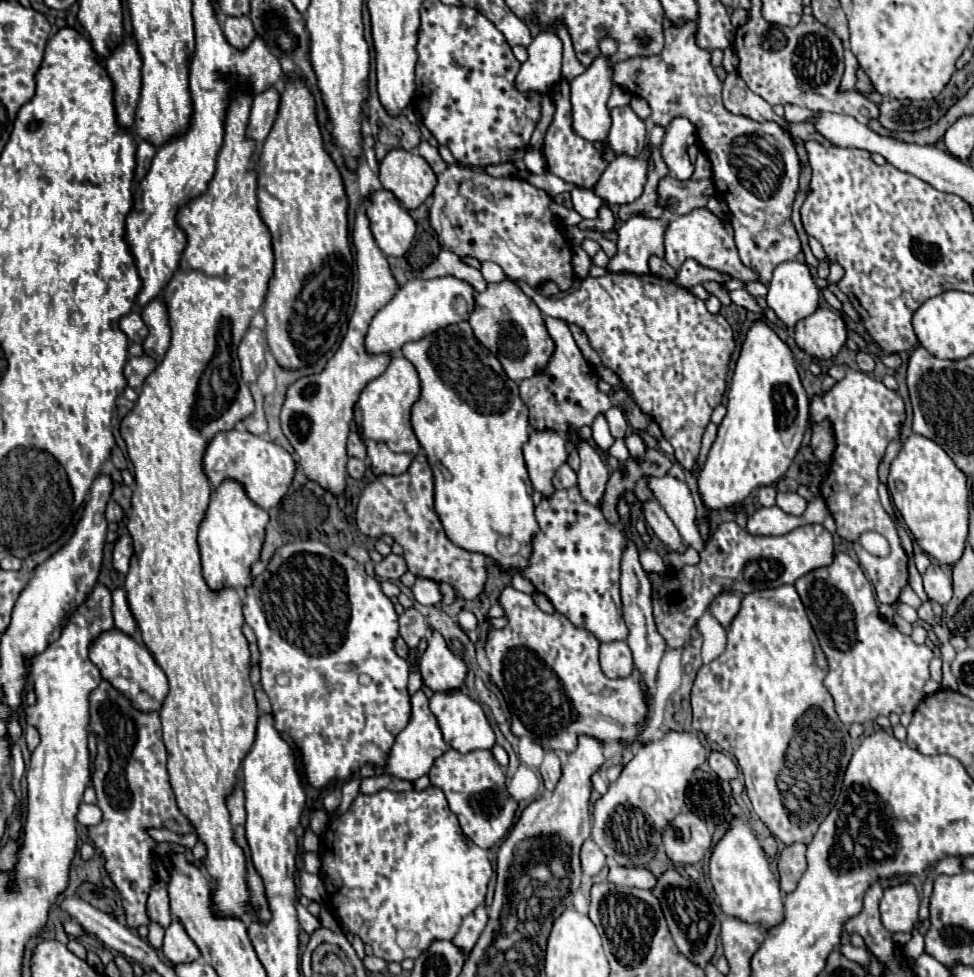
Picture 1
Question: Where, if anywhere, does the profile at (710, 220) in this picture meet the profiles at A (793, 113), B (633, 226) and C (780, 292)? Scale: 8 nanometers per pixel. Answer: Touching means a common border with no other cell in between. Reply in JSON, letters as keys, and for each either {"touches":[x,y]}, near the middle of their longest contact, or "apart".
{"A":"apart","B":{"touches":[664,234]},"C":"apart"}

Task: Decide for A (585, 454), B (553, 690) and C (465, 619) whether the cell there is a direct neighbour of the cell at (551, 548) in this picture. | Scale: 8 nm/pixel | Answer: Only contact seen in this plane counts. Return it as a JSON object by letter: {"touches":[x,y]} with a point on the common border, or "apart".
{"A":{"touches":[586,499]},"B":{"touches":[578,627]},"C":"apart"}

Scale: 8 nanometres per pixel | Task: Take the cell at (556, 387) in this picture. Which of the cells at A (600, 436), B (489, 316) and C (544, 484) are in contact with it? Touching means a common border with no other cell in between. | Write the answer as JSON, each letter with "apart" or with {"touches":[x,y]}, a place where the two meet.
{"A":{"touches":[595,417]},"B":{"touches":[550,356]},"C":{"touches":[550,429]}}

